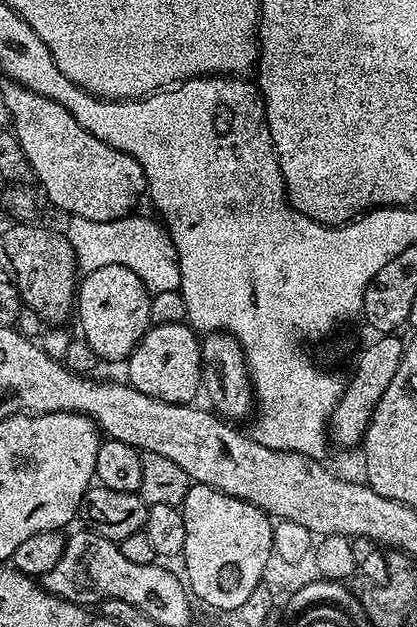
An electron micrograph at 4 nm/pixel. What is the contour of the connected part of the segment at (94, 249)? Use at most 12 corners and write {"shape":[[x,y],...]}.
{"shape":[[138,213],[71,216],[83,274],[124,266],[149,294],[180,288],[167,228]]}

